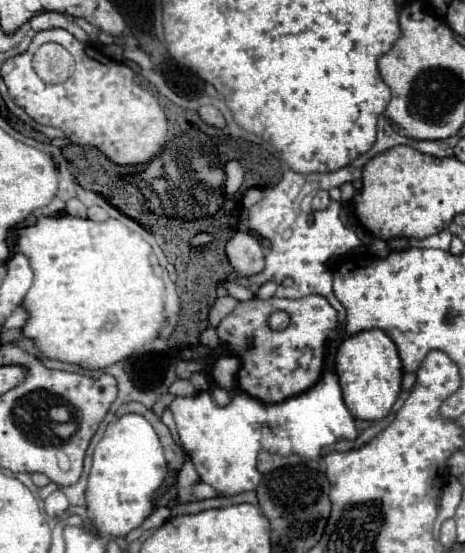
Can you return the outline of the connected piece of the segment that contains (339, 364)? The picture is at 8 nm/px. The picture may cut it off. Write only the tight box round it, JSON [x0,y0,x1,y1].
[336,330,402,420]

